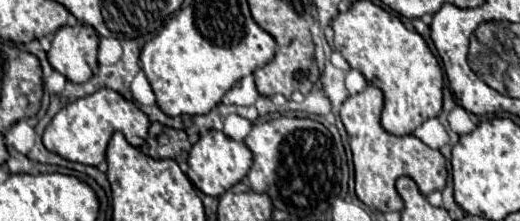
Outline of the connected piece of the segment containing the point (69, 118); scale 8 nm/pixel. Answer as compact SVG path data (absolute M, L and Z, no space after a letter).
M101 88L85 98L79 98L75 102L67 104L65 108L61 108L53 116L49 126L45 128L43 144L49 152L59 154L71 162L99 166L105 160L105 148L115 130L123 132L131 146L141 146L145 142L149 124L151 124L149 118L133 102L125 100L111 88Z

